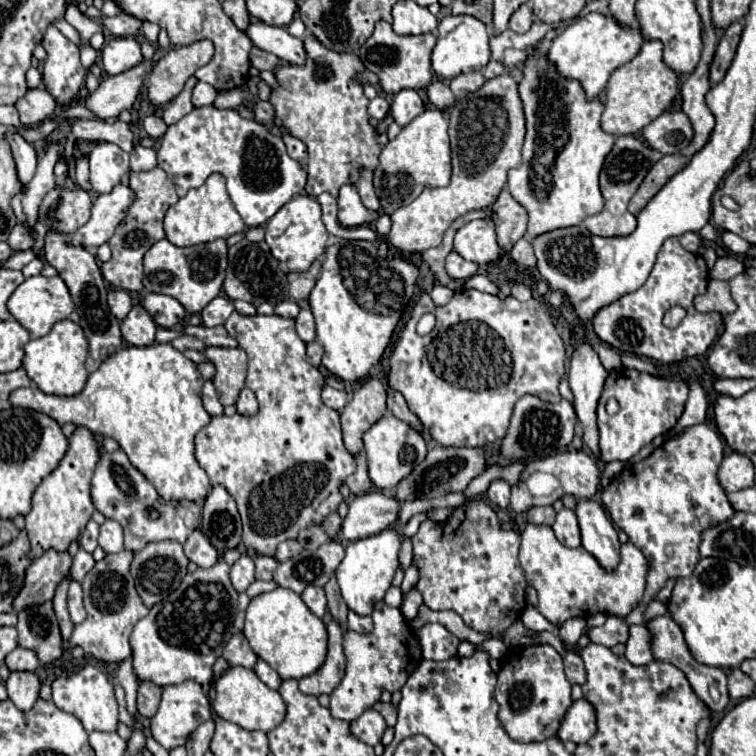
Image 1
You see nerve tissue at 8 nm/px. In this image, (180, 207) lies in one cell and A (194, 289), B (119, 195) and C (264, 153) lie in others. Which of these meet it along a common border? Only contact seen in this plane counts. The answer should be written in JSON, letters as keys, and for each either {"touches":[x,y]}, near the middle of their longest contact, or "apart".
{"A":{"touches":[193,244]},"B":"apart","C":{"touches":[226,190]}}

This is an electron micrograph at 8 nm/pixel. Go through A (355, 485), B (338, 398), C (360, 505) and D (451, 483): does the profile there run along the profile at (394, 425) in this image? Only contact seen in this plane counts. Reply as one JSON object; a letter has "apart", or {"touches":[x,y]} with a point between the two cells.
{"A":{"touches":[367,470]},"B":"apart","C":{"touches":[381,490]},"D":{"touches":[411,472]}}

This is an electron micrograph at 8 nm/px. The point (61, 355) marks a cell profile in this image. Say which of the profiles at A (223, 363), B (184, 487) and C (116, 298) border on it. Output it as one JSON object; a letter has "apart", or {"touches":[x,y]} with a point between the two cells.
{"A":"apart","B":{"touches":[61,395]},"C":"apart"}

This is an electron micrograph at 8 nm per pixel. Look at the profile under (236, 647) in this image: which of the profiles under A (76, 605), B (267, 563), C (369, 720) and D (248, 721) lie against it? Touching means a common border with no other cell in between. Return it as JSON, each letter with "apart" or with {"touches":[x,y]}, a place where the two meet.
{"A":"apart","B":"apart","C":"apart","D":{"touches":[241,666]}}

